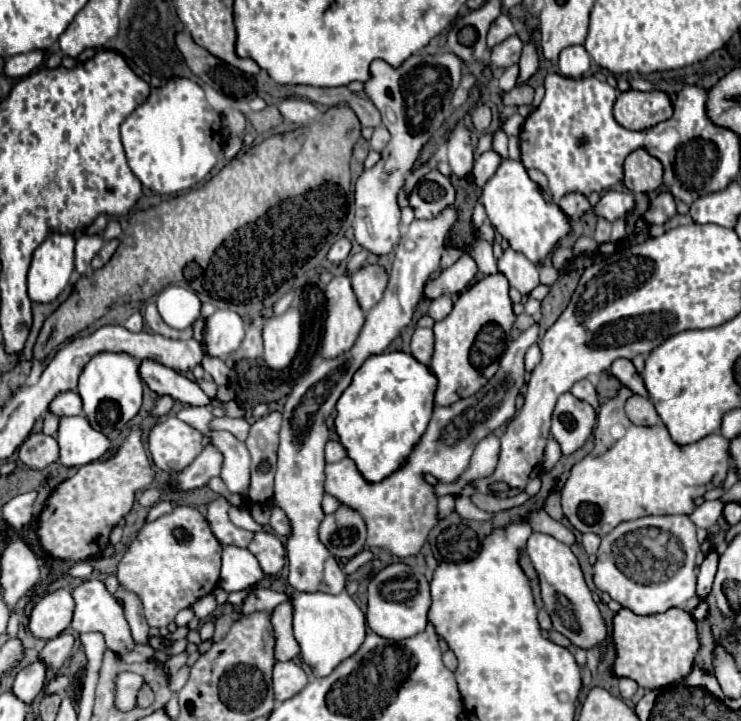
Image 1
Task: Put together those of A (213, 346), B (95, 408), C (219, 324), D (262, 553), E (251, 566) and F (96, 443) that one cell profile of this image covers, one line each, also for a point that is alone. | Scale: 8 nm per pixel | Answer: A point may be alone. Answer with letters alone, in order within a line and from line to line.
A C
B
D
E
F

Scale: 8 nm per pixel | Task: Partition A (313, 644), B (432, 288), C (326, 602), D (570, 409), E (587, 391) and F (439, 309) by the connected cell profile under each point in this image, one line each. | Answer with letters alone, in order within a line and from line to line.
A C
B
D
E
F

